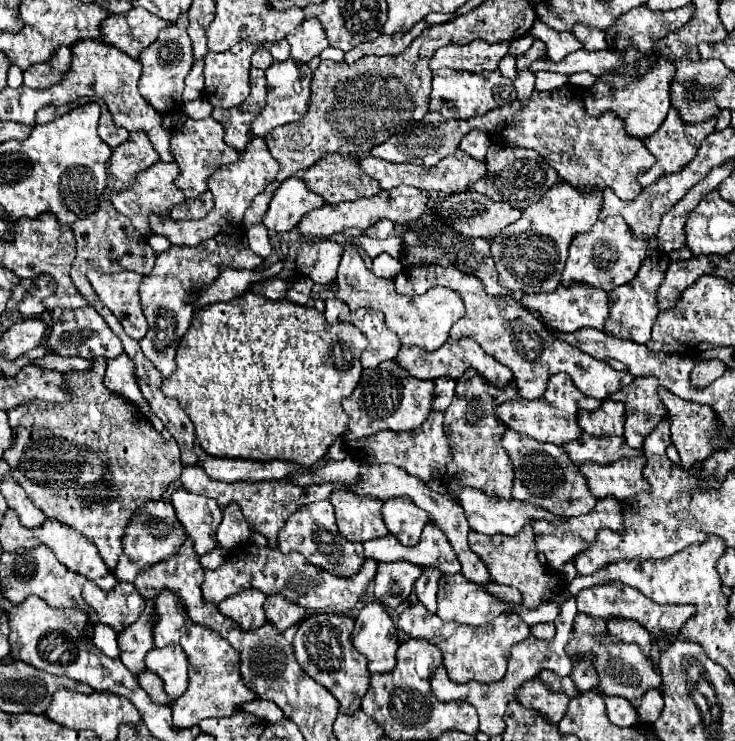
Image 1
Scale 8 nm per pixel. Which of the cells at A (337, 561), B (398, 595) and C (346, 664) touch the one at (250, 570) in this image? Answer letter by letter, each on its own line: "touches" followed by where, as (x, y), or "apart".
A: touches (318, 566)
B: touches (374, 576)
C: touches (329, 613)

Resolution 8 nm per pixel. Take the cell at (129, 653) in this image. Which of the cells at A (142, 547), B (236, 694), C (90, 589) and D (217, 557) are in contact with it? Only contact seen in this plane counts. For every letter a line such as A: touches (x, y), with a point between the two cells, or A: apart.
A: apart
B: touches (154, 624)
C: touches (136, 620)
D: apart

